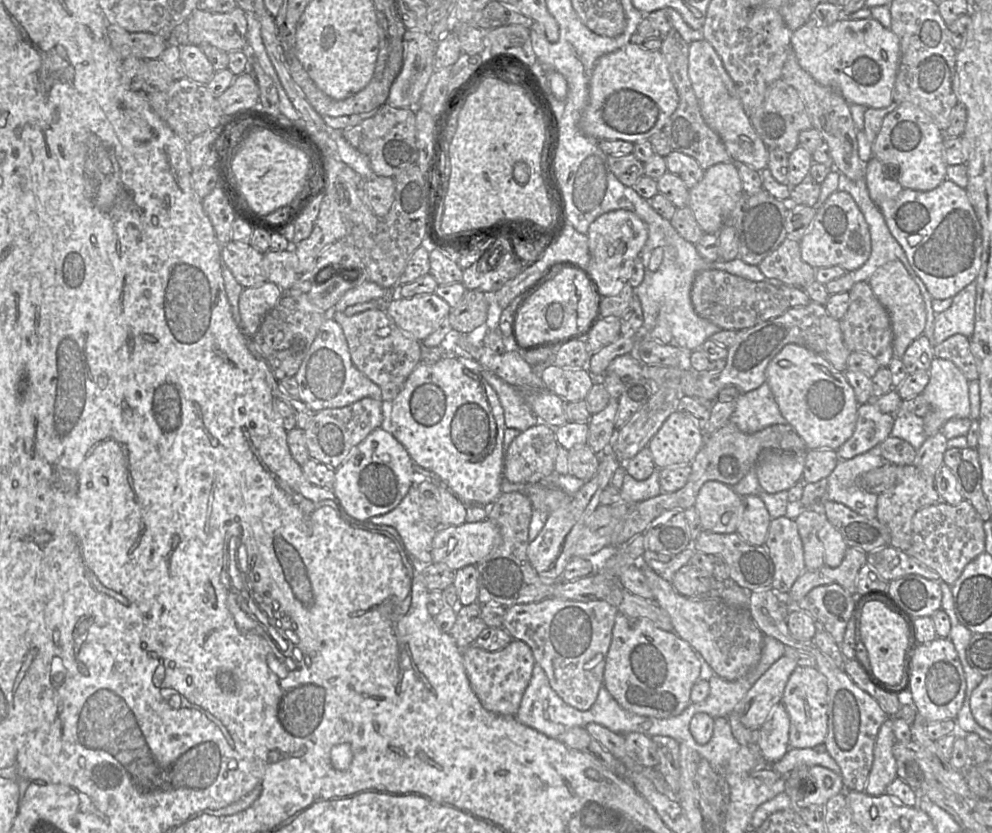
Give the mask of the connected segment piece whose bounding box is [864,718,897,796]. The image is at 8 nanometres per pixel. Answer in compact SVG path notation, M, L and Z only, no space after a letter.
M888 718L880 727L874 745L874 756L871 771L864 792L871 796L884 795L886 787L897 778L897 764L892 752L895 737L892 730L894 718Z

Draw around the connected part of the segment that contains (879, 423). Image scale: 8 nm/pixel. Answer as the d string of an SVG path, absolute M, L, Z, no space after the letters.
M868 403L860 404L852 436L836 450L840 459L848 460L878 447L891 436L894 420L894 414L884 413Z

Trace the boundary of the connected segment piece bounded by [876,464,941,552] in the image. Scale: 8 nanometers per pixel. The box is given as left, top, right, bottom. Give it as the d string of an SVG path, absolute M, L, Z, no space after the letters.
M914 464L898 465L895 485L878 495L876 518L890 532L890 547L906 552L912 545L912 519L917 511L934 505L941 500L938 492L935 492L932 481L925 480Z

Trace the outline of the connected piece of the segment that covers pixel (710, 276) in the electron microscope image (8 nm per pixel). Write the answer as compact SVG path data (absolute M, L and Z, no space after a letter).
M719 269L698 272L691 288L691 302L696 314L722 330L745 330L783 315L789 302L780 288L766 282L754 282Z

